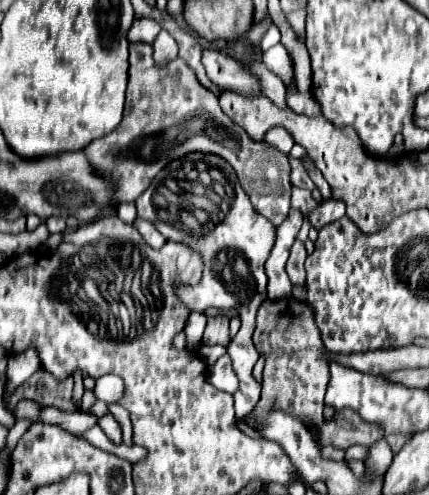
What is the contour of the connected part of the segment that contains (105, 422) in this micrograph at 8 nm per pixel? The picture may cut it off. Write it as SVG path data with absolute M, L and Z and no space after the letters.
M111 413L99 419L99 427L105 431L105 435L107 435L115 445L121 445L121 425L117 423L117 419L115 419Z

